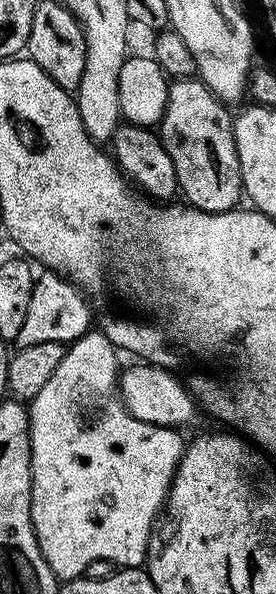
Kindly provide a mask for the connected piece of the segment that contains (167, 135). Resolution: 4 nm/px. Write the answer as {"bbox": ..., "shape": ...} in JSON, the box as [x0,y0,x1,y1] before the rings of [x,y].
{"bbox":[158,78,243,213],"shape":[[[175,78],[168,86],[166,111],[158,126],[158,136],[174,163],[178,188],[182,195],[184,193],[185,202],[204,213],[228,213],[237,208],[243,198],[241,164],[233,133],[234,117],[227,109],[225,102],[214,96],[199,78]]]}

